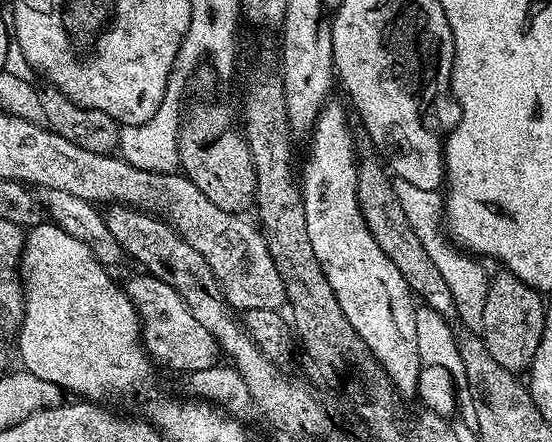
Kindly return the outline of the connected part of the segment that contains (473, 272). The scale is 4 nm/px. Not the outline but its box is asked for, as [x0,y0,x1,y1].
[393,179,490,322]

